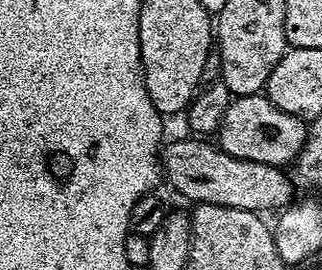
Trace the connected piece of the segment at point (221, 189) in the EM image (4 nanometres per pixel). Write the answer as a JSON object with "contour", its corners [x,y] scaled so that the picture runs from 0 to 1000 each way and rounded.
{"contour":[[[587,515],[599,522],[537,522],[509,541],[497,570],[500,633],[509,667],[525,667],[525,685],[550,715],[565,715],[581,741],[612,759],[677,759],[680,767],[742,767],[792,793],[807,793],[811,774],[854,774],[873,781],[913,741],[910,685],[882,622],[829,604],[780,604],[767,589],[730,589],[730,574],[705,574],[671,533],[637,515]]]}

